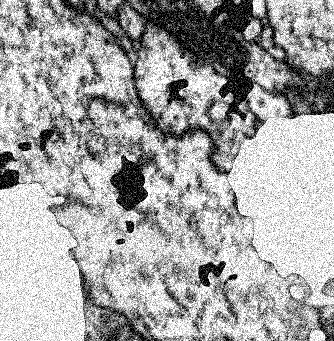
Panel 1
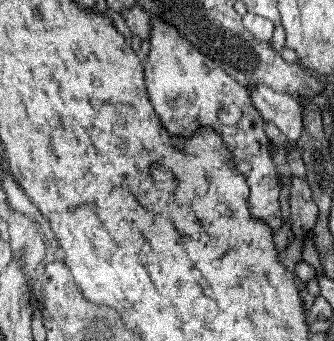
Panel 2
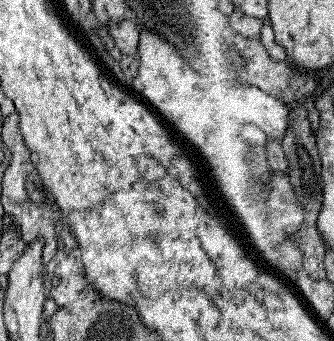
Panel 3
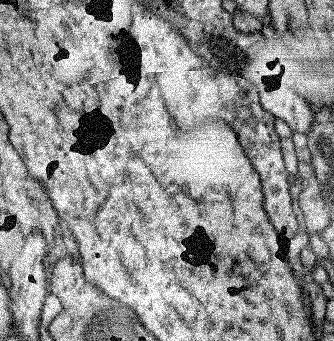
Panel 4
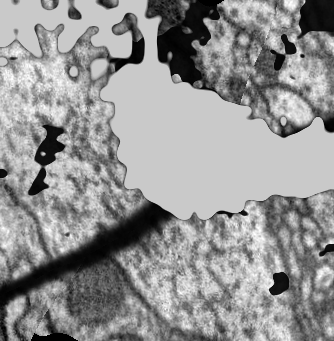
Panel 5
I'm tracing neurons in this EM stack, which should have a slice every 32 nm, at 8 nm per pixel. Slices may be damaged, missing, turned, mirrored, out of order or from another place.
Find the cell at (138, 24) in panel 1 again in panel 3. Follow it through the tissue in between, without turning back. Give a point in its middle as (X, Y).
(126, 34)

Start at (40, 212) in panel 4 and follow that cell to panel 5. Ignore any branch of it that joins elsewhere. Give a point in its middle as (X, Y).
(2, 220)

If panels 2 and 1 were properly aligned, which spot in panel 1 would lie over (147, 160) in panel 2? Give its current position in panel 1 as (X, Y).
(136, 156)

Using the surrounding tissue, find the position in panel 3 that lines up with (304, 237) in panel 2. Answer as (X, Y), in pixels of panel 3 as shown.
(285, 241)

